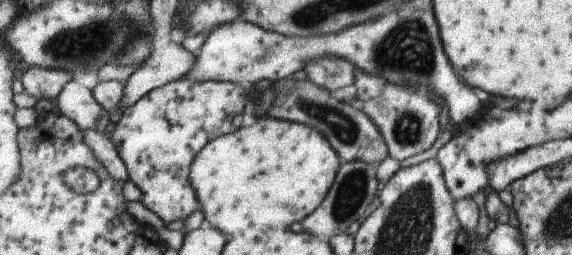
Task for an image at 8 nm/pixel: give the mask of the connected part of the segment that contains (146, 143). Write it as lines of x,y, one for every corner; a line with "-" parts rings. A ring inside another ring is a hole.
177,79
152,90
137,104
128,108
117,124
111,124
111,141
127,168
129,179
141,190
141,202
165,224
184,221
190,214
201,209
200,198
190,177
193,163
212,140
233,132
233,118
243,114
247,98
248,88
240,84

